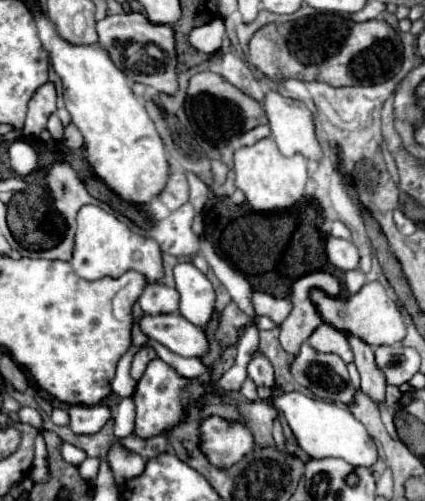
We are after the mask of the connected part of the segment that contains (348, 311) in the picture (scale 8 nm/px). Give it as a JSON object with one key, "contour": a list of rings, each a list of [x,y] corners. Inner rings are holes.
{"contour":[[[378,281],[366,283],[356,295],[352,295],[348,299],[324,297],[324,293],[314,289],[312,291],[312,301],[316,301],[316,305],[320,305],[320,315],[324,317],[326,323],[330,323],[332,327],[336,327],[340,331],[356,333],[356,337],[360,337],[362,341],[366,341],[372,347],[394,345],[394,343],[400,343],[406,337],[404,317],[402,317],[398,305],[388,297],[386,289]]]}

